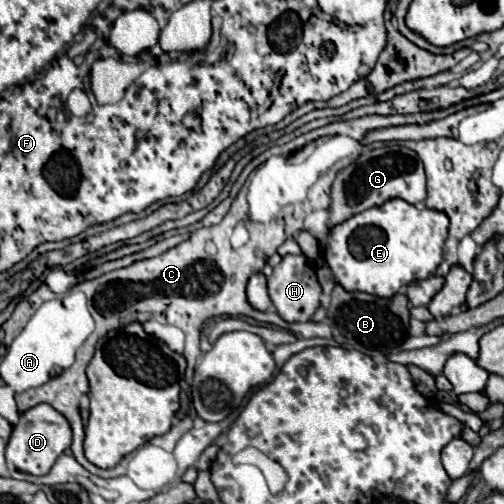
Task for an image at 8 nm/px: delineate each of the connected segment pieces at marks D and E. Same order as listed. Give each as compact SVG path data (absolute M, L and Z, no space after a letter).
M38 404L20 414L20 422L12 428L12 436L6 446L6 460L18 472L44 476L54 466L56 458L70 446L70 442L72 442L72 428L68 420L50 404Z
M392 198L382 206L374 206L330 228L324 242L324 260L344 290L392 298L410 282L428 278L436 272L442 262L446 236L448 216L444 212Z

